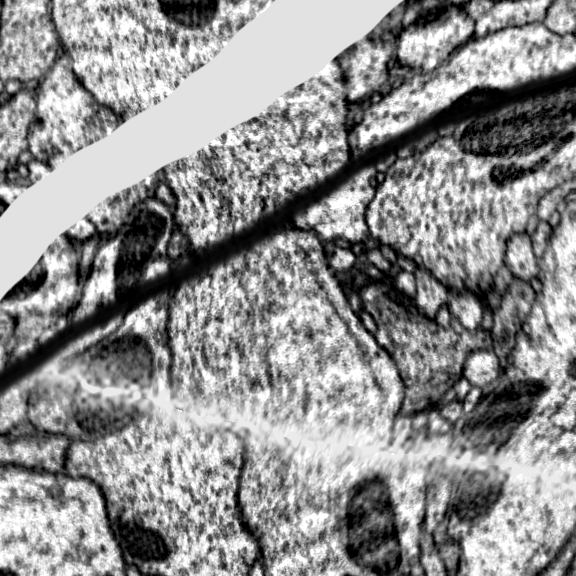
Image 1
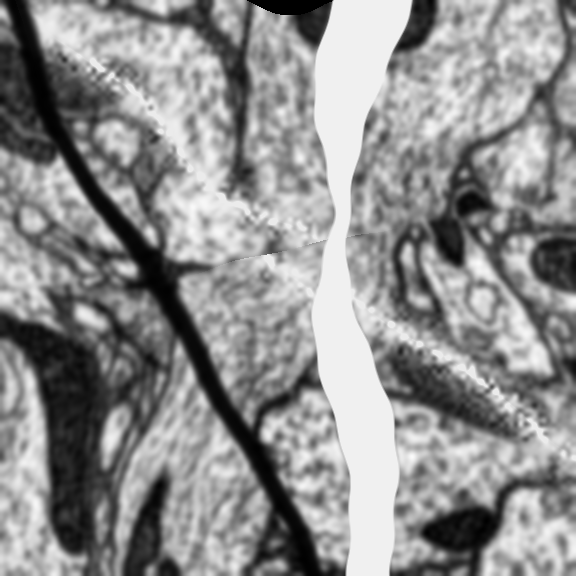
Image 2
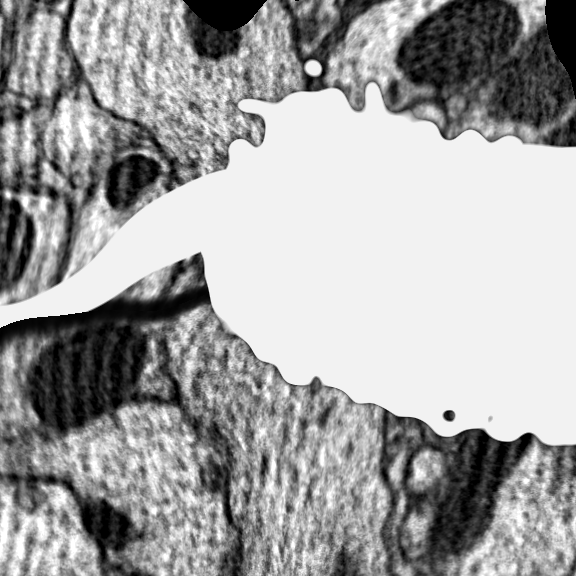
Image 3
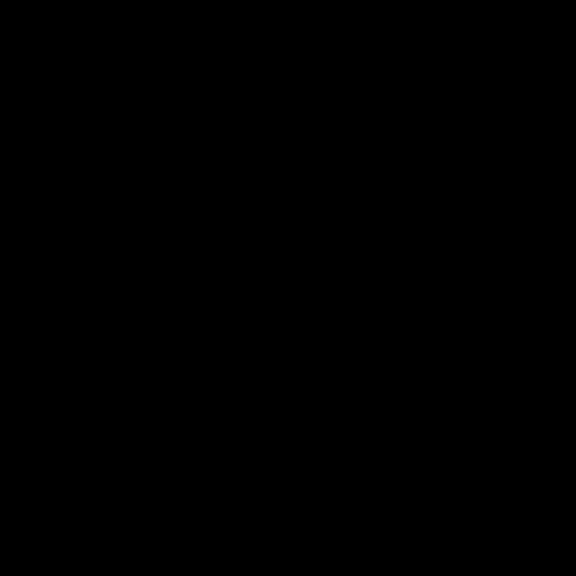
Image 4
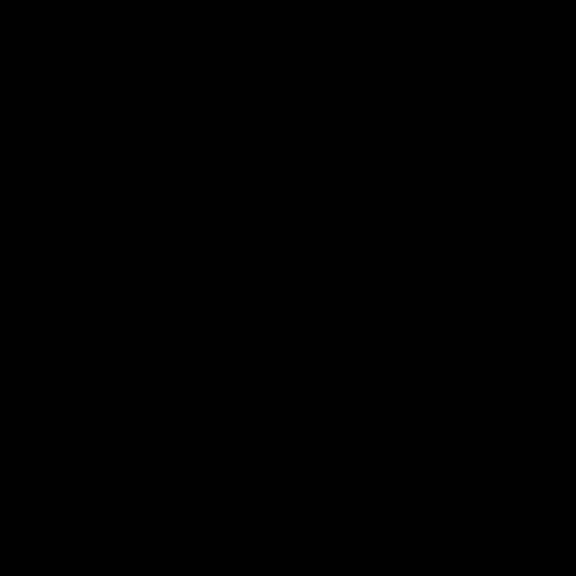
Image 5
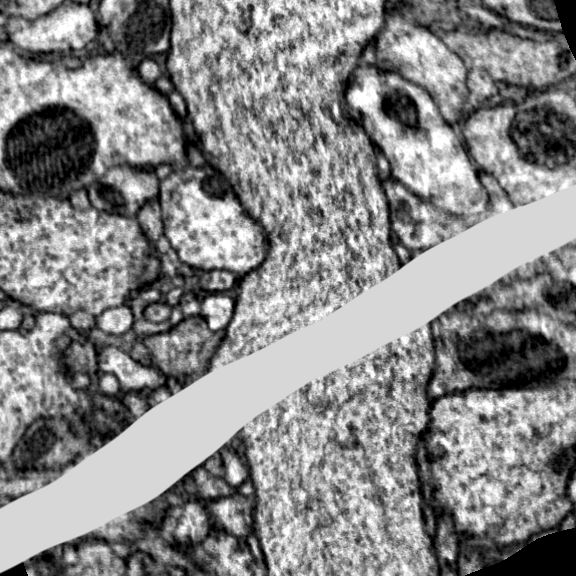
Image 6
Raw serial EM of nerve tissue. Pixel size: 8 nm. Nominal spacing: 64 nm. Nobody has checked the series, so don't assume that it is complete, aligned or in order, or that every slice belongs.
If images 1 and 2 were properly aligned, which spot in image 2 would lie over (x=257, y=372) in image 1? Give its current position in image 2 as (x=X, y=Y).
(x=241, y=346)

